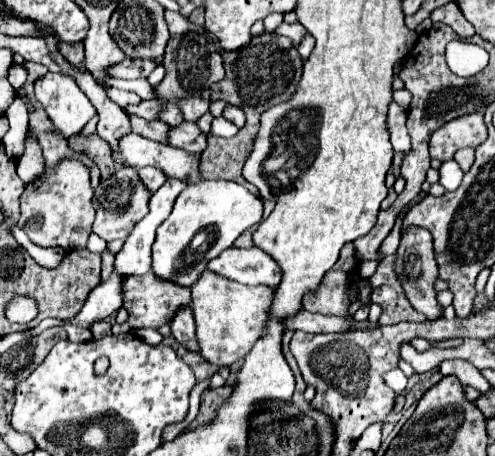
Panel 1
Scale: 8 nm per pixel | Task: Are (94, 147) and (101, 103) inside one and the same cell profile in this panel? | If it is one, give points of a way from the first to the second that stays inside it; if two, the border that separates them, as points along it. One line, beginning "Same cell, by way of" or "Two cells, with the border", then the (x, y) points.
Two cells, with the border (96, 133), (98, 136), (100, 136), (101, 139), (106, 140), (106, 142), (108, 142), (108, 144), (112, 147), (114, 156)

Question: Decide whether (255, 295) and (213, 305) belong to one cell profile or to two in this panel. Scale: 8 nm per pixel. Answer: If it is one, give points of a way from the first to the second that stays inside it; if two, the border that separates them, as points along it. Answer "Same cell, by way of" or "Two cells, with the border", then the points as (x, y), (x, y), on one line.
Same cell, by way of (234, 297)

